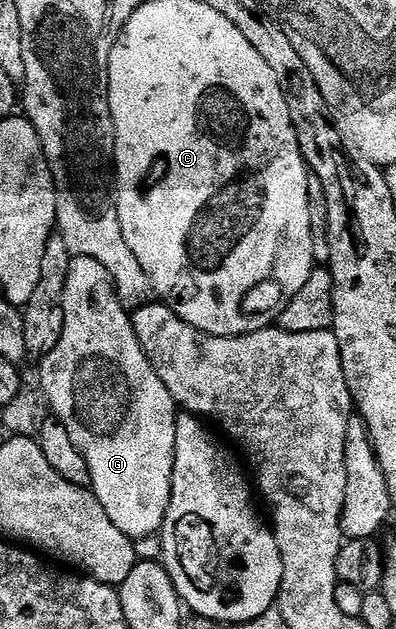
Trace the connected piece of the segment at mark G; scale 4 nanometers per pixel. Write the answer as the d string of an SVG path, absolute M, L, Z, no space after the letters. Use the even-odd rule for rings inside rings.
M85 257L72 258L70 271L66 271L66 283L60 300L60 312L64 315L64 326L62 327L62 335L58 339L58 347L54 347L54 351L50 351L39 362L40 385L44 388L45 397L43 400L45 402L48 400L52 404L51 416L60 421L62 427L66 427L66 435L70 435L70 439L74 442L74 447L78 447L82 459L86 459L86 467L90 471L90 479L92 480L90 486L92 494L96 496L98 503L102 503L102 511L106 511L110 523L114 527L118 527L118 531L122 531L133 539L157 536L164 528L166 511L170 507L174 451L176 450L176 415L178 412L176 400L170 395L170 391L166 391L166 383L162 383L162 379L158 379L158 371L154 371L150 359L146 359L146 355L138 343L138 337L134 335L129 310L116 294L116 285L112 282L112 276L108 274L106 267L102 267L102 263Z

